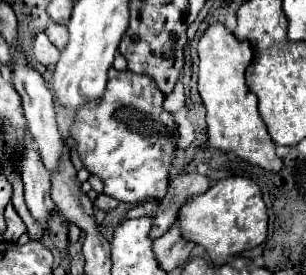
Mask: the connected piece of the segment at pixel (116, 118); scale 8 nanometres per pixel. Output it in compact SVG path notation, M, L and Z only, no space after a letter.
M112 67L102 97L90 101L90 105L82 109L82 115L74 117L70 127L74 147L84 167L102 179L106 195L124 203L162 199L166 195L178 125L174 115L162 107L164 99L166 95L158 91L152 77Z

